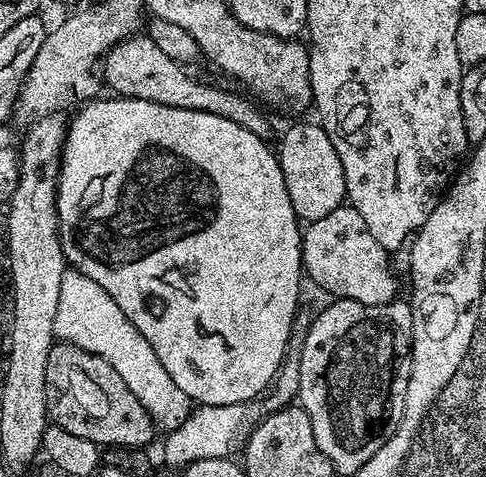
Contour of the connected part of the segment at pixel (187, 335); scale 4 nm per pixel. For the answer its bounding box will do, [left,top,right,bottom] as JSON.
[56,97,302,406]

